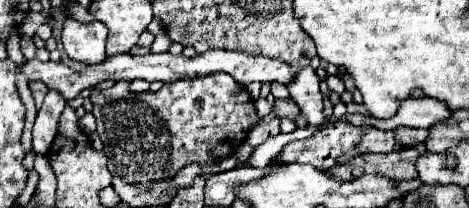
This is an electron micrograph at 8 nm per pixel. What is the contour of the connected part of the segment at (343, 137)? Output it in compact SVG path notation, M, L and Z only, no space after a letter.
M334 120L334 122L326 122L324 128L318 128L318 132L314 136L310 136L308 140L288 144L288 148L284 148L284 152L280 154L278 162L300 162L300 164L312 164L314 168L320 168L320 170L328 170L334 164L338 164L338 162L330 162L336 158L356 156L356 154L364 154L364 152L396 152L402 148L406 148L406 146L394 142L392 130L384 132L384 130L376 130L372 126L352 126L348 122Z

